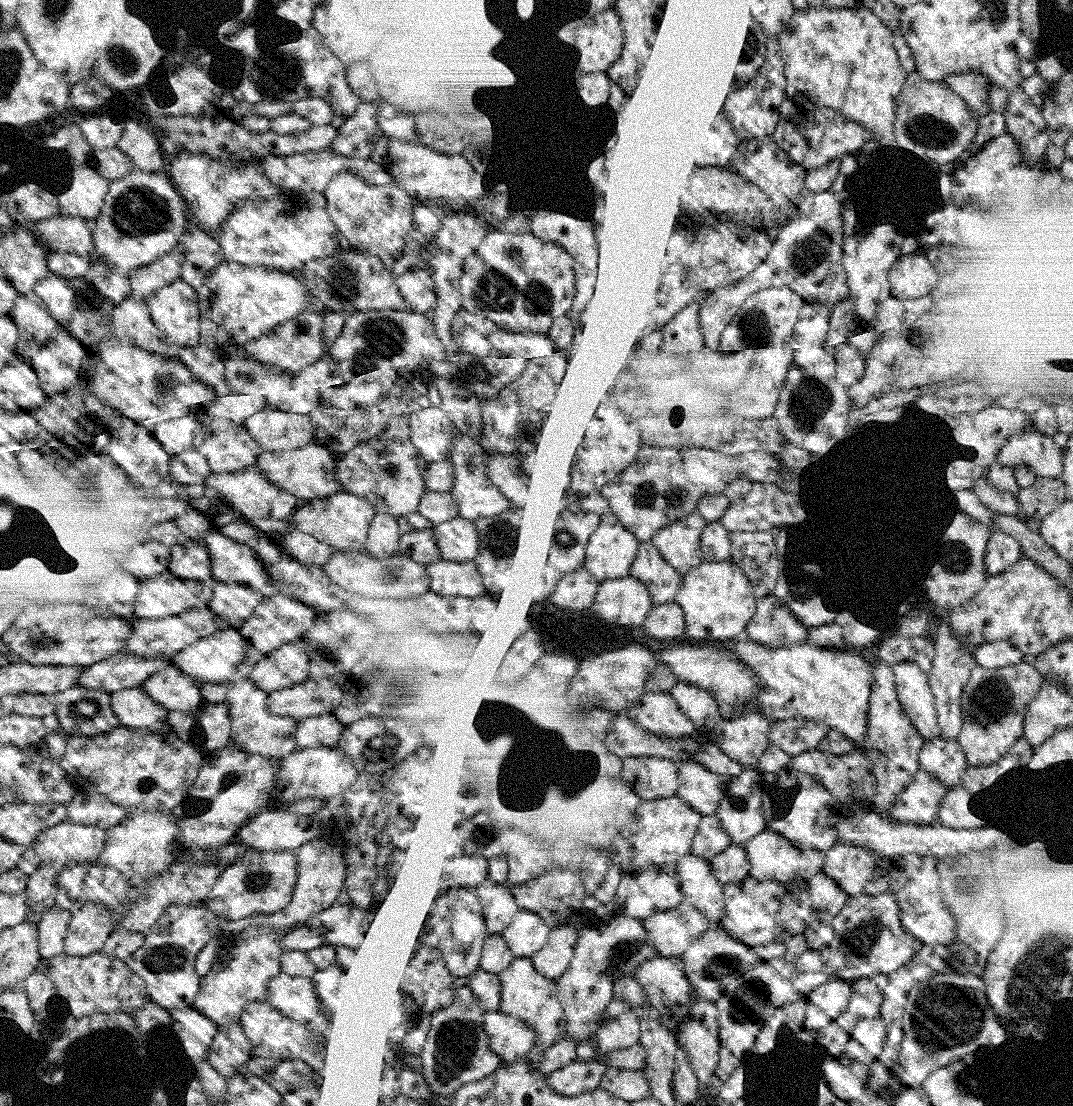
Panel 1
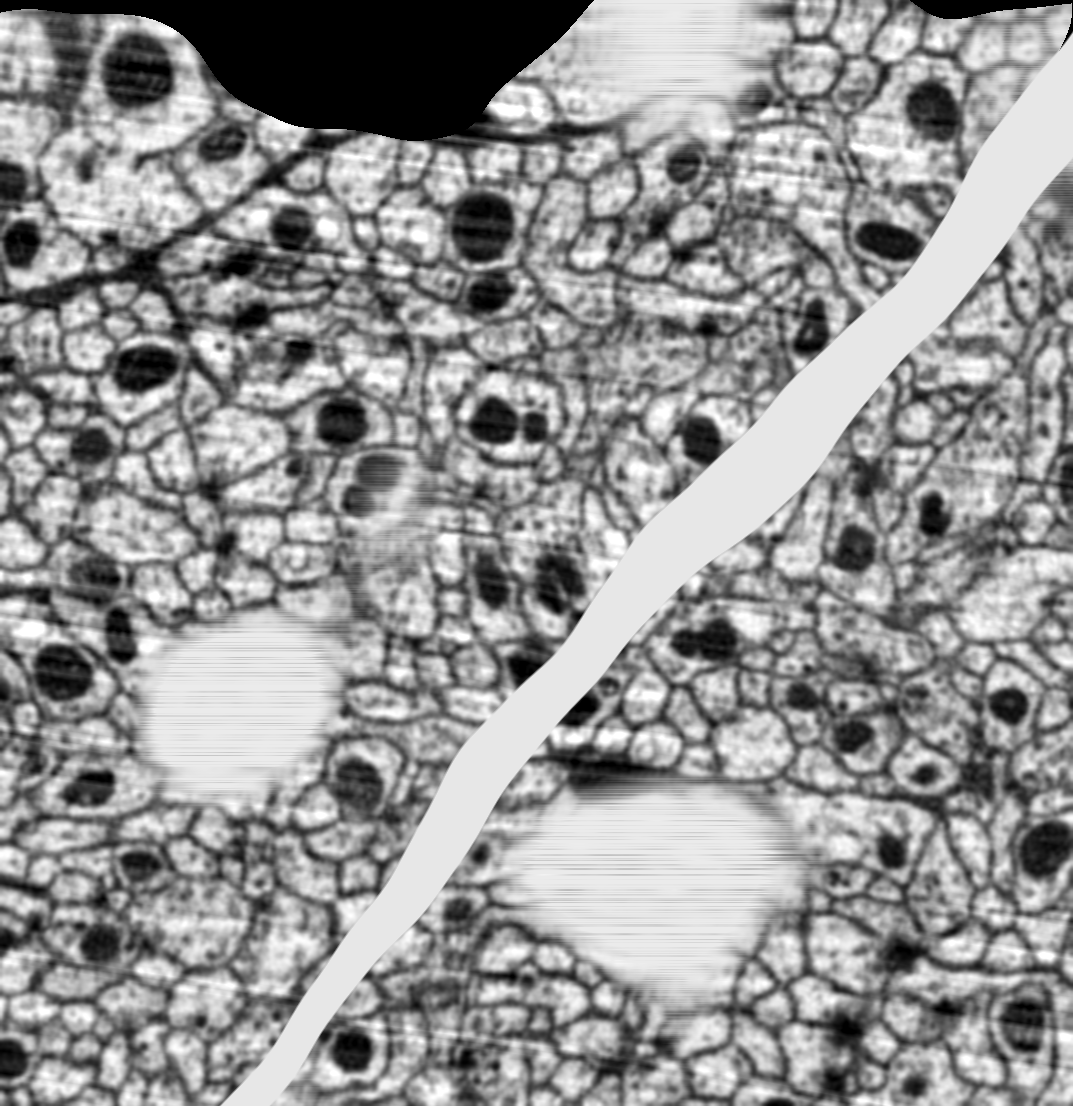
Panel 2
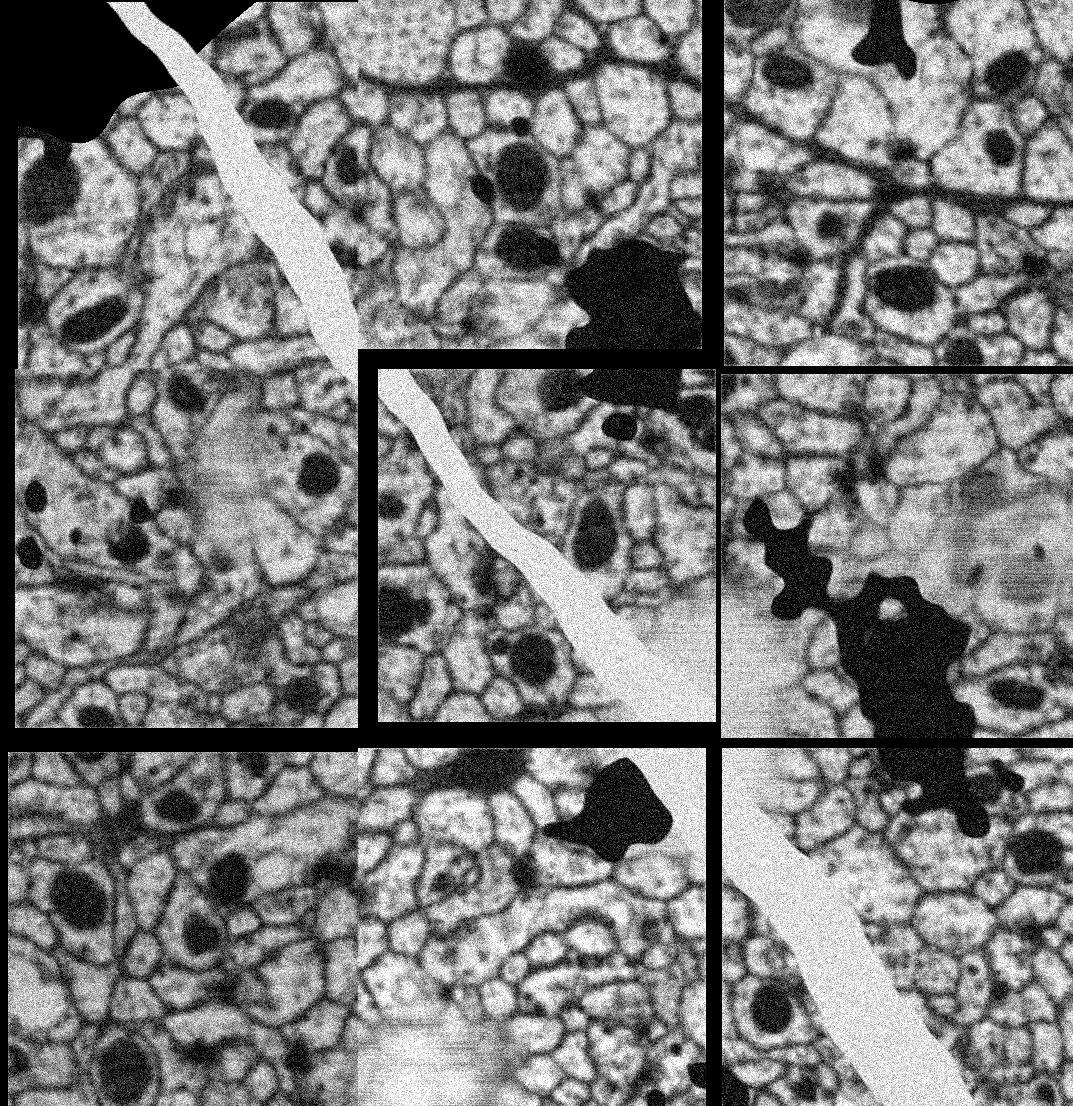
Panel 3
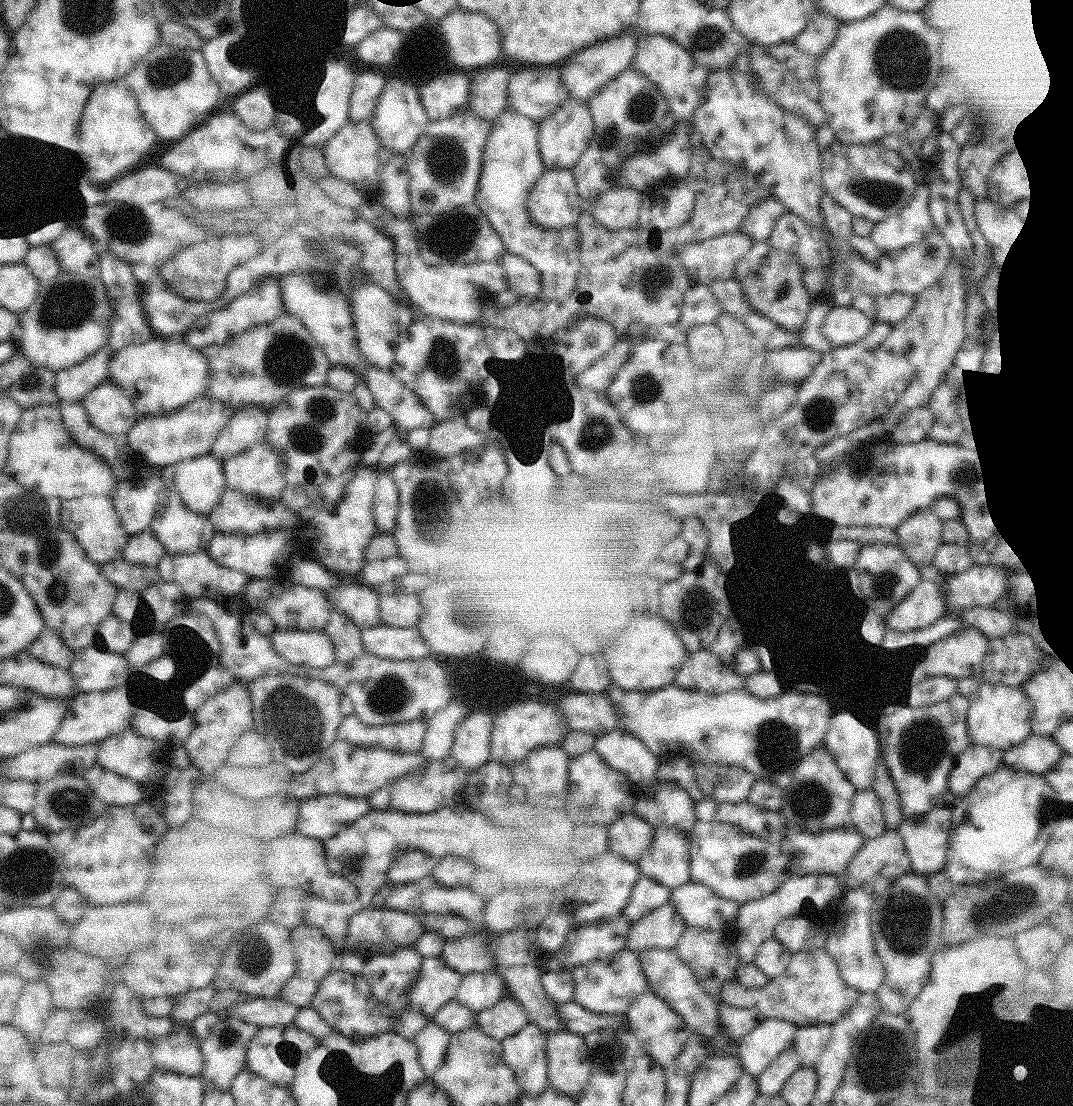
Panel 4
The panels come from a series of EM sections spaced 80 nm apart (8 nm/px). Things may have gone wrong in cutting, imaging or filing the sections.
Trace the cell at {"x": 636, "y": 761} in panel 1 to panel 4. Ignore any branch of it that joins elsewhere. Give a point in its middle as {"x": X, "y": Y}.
{"x": 588, "y": 841}

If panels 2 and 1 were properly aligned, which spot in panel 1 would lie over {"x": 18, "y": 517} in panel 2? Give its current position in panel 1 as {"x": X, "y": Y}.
{"x": 20, "y": 365}

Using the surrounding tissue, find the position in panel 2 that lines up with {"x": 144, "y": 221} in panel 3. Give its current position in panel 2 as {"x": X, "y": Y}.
{"x": 841, "y": 157}

